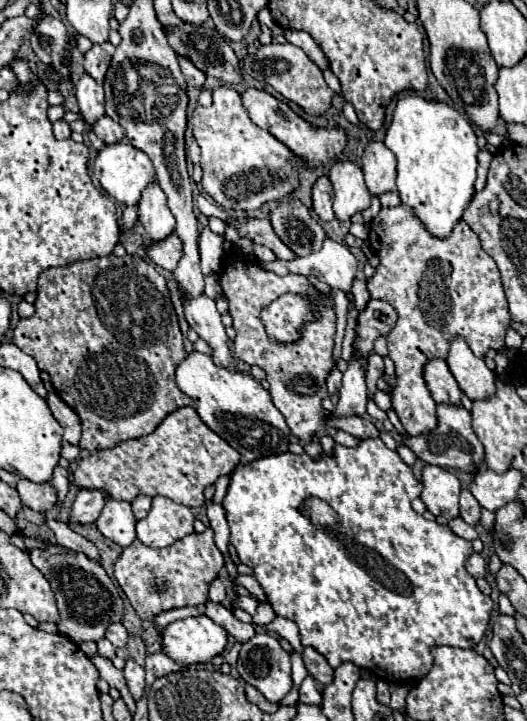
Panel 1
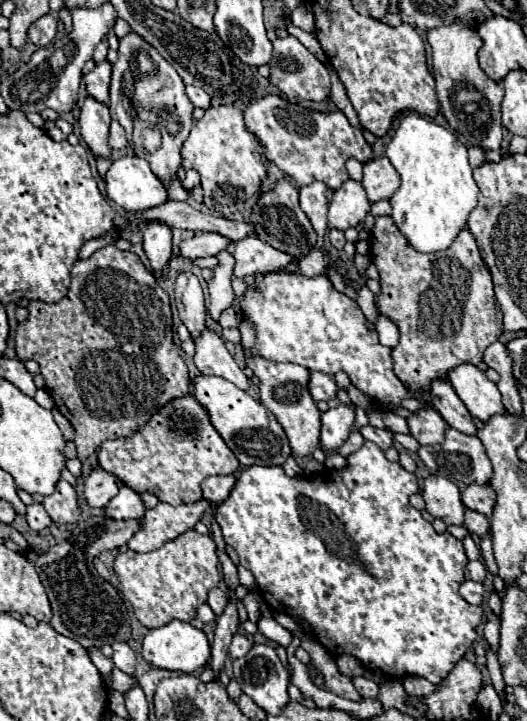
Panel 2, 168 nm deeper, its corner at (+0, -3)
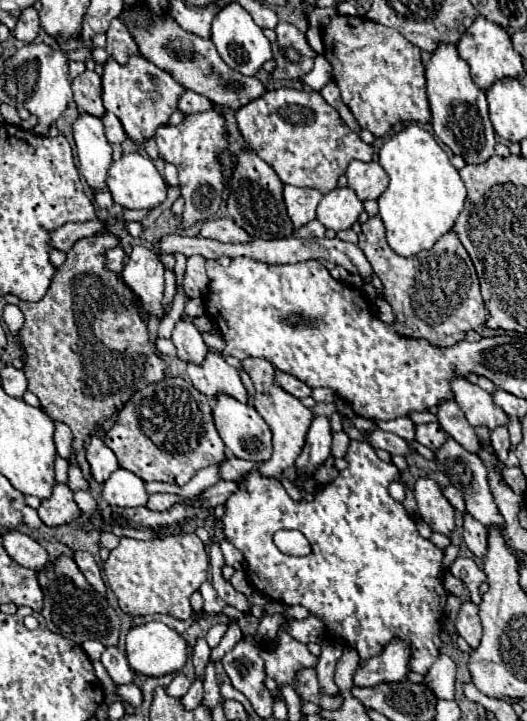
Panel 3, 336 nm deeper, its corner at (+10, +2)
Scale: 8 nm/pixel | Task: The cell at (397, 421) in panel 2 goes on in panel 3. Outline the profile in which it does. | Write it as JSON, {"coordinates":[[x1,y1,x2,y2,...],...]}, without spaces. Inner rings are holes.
{"coordinates":[[396,418,396,420,390,420,390,422,376,422,376,424,386,432,398,434,406,440,414,440,414,422,410,418]]}

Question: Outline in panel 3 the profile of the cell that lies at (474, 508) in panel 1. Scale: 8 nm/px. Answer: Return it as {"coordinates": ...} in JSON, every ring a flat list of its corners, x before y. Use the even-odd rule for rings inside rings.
{"coordinates":[[464,514,464,542,468,546,468,550,482,558,488,550,488,528,482,526,478,520,470,518,470,514]]}

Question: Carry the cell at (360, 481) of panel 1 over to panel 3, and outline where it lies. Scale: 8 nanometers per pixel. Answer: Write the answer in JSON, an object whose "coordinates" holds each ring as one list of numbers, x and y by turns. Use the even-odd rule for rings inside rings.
{"coordinates":[[356,440,350,444,346,462,348,468,344,468,332,484,318,488,312,502,294,502,280,480,264,478,252,470,240,482,240,490,226,500,226,514,222,520,226,540,244,554,250,582,258,592,274,602,308,608,310,614,316,614,326,622,332,638,346,640,362,660,380,654,392,638,402,638,414,650,410,662,412,672,426,674,440,654,440,632,446,606,446,590,440,580,444,552,418,534,416,524,404,506,388,494,388,484,400,480,400,472,394,464,382,462,370,444],[282,528,300,530,312,544,312,554,298,558,278,552,272,536]]}

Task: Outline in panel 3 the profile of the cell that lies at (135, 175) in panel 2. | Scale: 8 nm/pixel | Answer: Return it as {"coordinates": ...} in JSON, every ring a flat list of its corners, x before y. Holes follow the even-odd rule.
{"coordinates":[[126,154,120,160,112,162,106,184,114,202,128,210,152,210,166,200,166,192,168,192,168,186,160,176,160,172,156,170,156,166,152,164,152,160,142,154]]}

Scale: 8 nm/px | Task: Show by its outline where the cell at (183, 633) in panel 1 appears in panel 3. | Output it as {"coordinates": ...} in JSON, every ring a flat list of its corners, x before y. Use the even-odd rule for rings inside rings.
{"coordinates":[[146,622,142,626,134,626,128,636,126,636,126,658,128,658,128,666,142,676,164,676,164,674,172,674,178,672,188,656,188,646,184,642,184,638,168,628,162,622]]}

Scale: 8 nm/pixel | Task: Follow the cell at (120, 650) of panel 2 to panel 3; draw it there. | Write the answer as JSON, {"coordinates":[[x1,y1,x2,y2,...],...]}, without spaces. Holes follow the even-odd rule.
{"coordinates":[[110,646,106,648,106,652,102,654,100,662,104,664,104,668,108,670,108,674,112,676,114,684,132,684,134,680,134,672,130,670,128,662,126,662,126,656,124,652,120,652,116,646]]}

